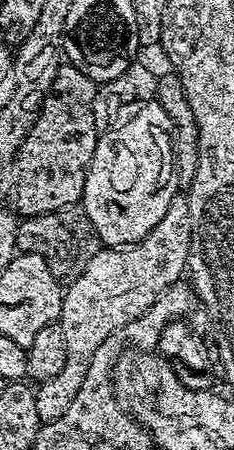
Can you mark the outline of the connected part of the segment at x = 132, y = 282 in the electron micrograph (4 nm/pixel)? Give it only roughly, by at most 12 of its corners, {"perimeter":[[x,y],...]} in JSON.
{"perimeter":[[177,192],[143,240],[98,249],[64,287],[67,364],[36,387],[67,412],[95,348],[143,316],[189,265]]}

